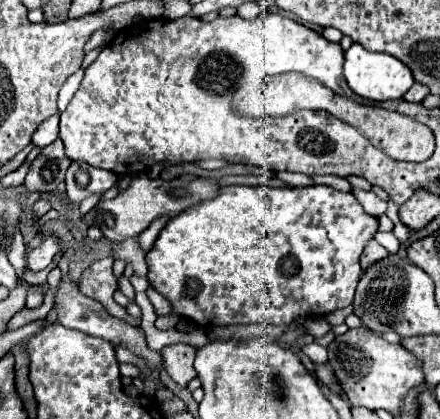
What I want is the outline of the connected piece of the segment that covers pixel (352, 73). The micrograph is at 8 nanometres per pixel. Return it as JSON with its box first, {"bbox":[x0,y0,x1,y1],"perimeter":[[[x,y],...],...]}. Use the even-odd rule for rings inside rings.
{"bbox":[344,43,414,101],"perimeter":[[[354,43],[346,51],[346,63],[344,63],[344,79],[348,87],[362,99],[370,101],[390,101],[390,99],[402,99],[402,95],[414,85],[414,77],[410,69],[398,61],[396,57],[388,53],[370,53],[358,43]]]}

